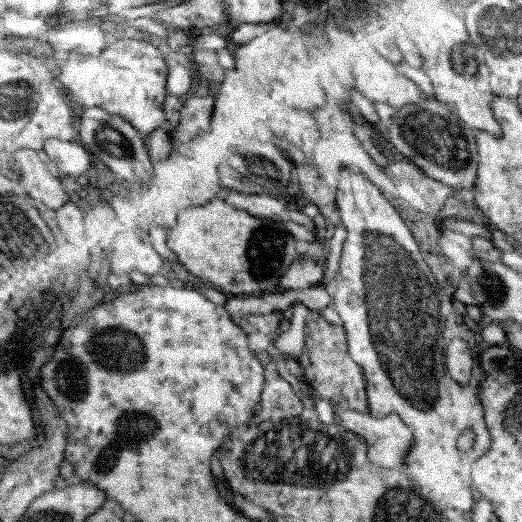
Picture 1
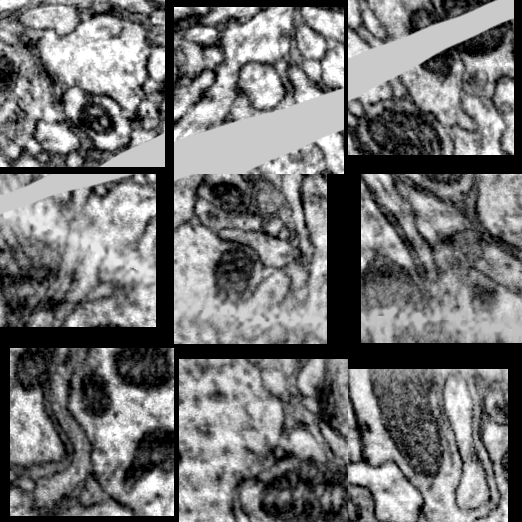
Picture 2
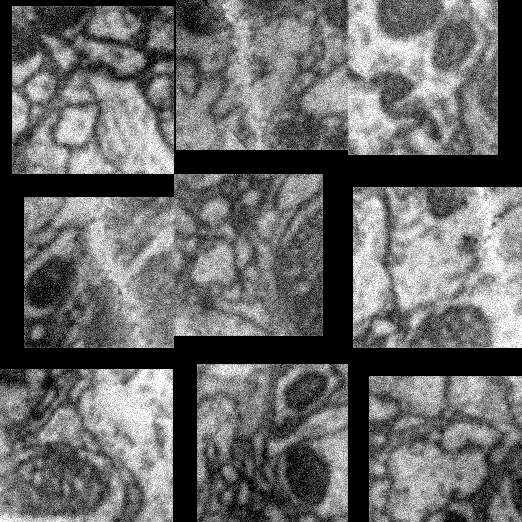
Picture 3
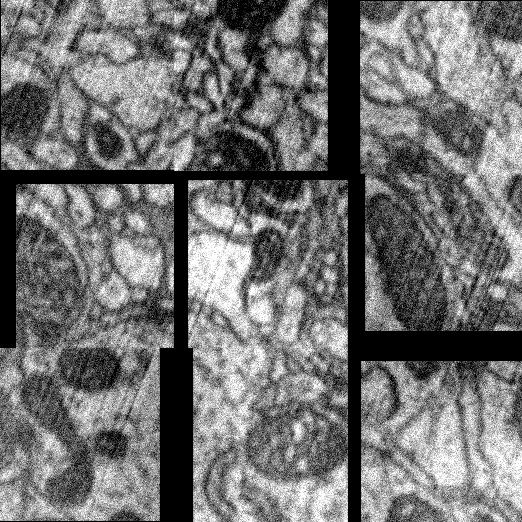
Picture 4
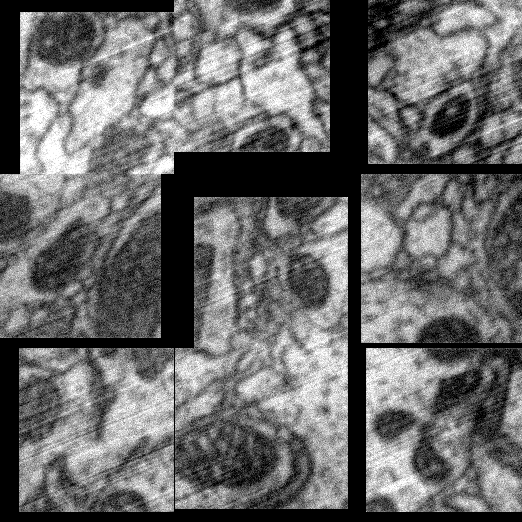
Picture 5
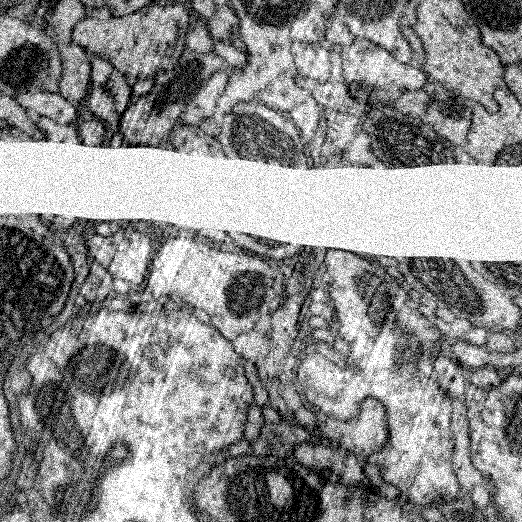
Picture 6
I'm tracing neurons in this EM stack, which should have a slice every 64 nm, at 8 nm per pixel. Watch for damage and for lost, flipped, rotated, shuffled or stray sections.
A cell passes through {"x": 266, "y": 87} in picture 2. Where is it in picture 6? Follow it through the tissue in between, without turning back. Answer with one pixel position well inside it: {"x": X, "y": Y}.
{"x": 313, "y": 63}

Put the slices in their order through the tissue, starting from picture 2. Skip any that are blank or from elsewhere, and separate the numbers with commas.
2, 1, 3, 5, 4, 6

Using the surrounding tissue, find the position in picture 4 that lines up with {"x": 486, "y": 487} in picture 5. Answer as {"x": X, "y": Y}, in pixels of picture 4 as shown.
{"x": 19, "y": 507}

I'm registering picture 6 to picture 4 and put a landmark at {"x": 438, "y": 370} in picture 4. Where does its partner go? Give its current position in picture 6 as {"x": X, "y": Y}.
{"x": 425, "y": 388}

